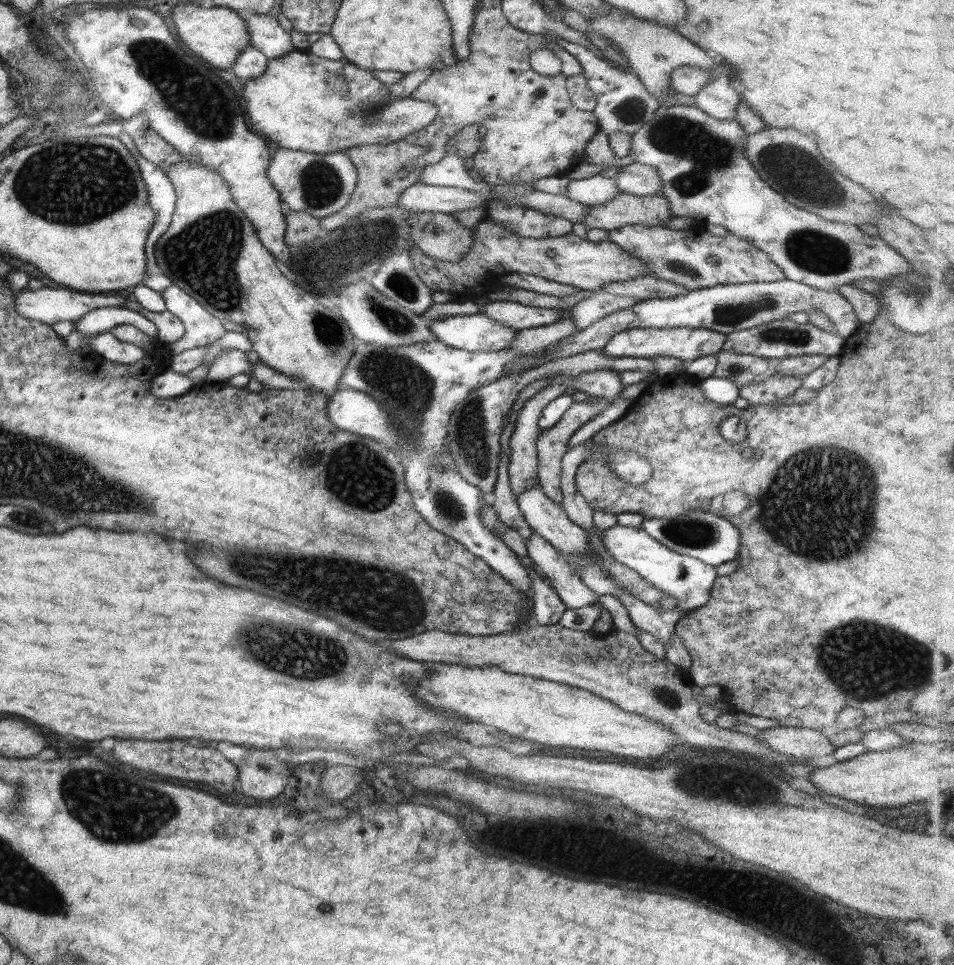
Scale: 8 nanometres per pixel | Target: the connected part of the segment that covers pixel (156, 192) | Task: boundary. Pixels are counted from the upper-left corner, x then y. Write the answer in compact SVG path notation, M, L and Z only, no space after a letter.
M121 131L117 138L124 144L124 147L129 151L129 154L134 156L135 162L141 173L141 178L147 187L148 205L156 214L156 219L154 220L145 243L145 258L147 258L145 270L146 274L151 274L158 271L155 270L157 266L155 264L153 250L155 250L157 239L169 226L176 203L175 189L173 188L171 181L167 178L167 175L164 173L164 170L157 168L153 163L150 163L147 159L144 159L138 154L134 149L135 143L128 134Z

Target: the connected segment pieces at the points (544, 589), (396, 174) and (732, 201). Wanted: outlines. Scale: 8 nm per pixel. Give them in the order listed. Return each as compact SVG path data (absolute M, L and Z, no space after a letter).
M531 574L533 596L530 597L530 608L534 614L536 624L549 626L557 624L566 606L561 602L558 594L536 574Z
M403 140L389 142L385 145L358 144L343 152L349 157L356 170L356 183L347 204L342 209L320 218L322 232L328 232L343 226L347 220L354 218L372 208L386 208L398 201L401 191L412 184L419 183L421 166L413 166L412 160L426 153L421 147L408 144Z
M661 104L655 111L654 118L650 121L649 125L641 127L635 134L631 134L631 148L627 157L633 157L635 163L654 166L659 173L660 181L662 184L662 190L660 190L661 196L667 199L670 206L670 211L673 217L684 216L691 218L693 222L701 225L717 225L722 226L726 232L734 234L747 242L750 242L755 248L762 250L774 262L775 265L781 270L784 275L784 279L791 282L797 282L811 288L819 290L836 290L839 286L849 285L849 283L859 279L872 279L874 281L885 281L895 278L899 275L909 273L911 267L907 264L907 260L901 256L898 252L895 252L885 241L881 238L871 237L863 233L856 226L851 224L843 224L842 222L831 222L824 218L819 218L816 214L808 213L806 210L801 210L799 207L795 207L785 199L777 194L770 186L767 186L766 182L755 172L754 166L747 160L745 154L745 141L746 132L739 126L737 121L733 120L717 120L712 116L705 114L693 105L667 105Z

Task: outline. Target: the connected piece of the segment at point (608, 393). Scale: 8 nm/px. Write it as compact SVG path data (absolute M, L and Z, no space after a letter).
M592 370L591 374L576 376L565 385L607 402L615 401L622 389L619 376L614 370Z

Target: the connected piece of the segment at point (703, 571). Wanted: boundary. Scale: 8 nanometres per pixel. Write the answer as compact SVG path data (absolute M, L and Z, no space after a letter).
M613 525L602 530L600 539L604 551L615 562L634 570L643 580L663 594L672 596L676 602L675 607L680 612L699 608L707 602L711 587L717 578L714 567L659 545L659 542L637 527Z

